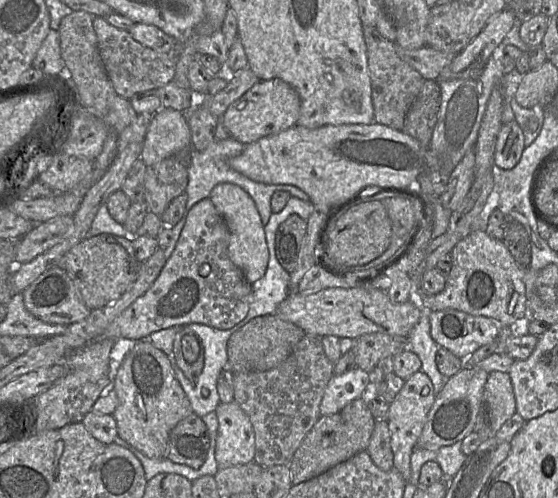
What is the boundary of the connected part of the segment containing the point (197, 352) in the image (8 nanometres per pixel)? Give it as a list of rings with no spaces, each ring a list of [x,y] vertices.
[[[178,327],[173,341],[173,355],[185,376],[195,380],[204,367],[204,349],[200,339],[193,333]]]

